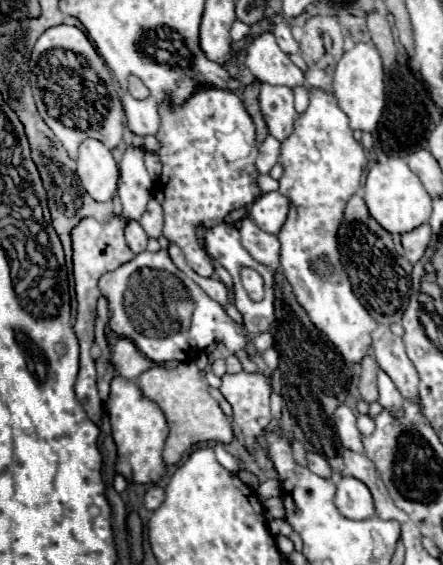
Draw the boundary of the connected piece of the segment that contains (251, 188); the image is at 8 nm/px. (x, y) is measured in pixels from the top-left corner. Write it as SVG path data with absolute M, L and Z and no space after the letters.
M200 87L182 107L170 109L168 105L164 105L160 109L160 115L162 115L162 125L160 125L160 131L156 137L162 143L158 155L164 165L164 171L160 175L160 189L164 191L162 209L164 209L164 217L166 217L164 237L182 247L188 265L198 275L210 277L214 273L212 259L206 253L206 249L202 249L202 245L198 243L196 229L198 227L210 229L210 227L222 223L230 211L234 211L238 207L246 207L256 197L260 197L262 191L256 183L260 173L254 165L256 155L258 155L256 127L248 115L248 111L244 109L244 103L240 101L240 97L236 93L212 89L212 87Z

